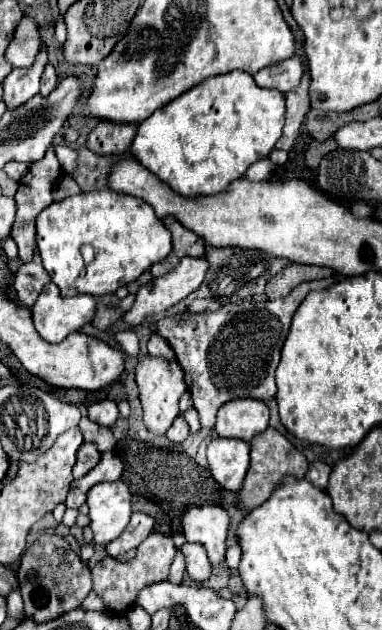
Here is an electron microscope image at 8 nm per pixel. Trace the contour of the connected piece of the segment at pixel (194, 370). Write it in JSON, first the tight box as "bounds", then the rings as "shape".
{"bounds":[157,279,335,425],"shape":[[[335,279],[309,281],[291,291],[289,297],[277,301],[241,301],[219,307],[217,311],[191,311],[161,317],[157,321],[157,333],[167,339],[173,347],[177,361],[185,367],[185,383],[193,397],[195,409],[199,411],[201,425],[213,425],[217,409],[241,397],[253,399],[273,399],[277,393],[275,387],[275,369],[279,363],[279,353],[285,343],[293,313],[303,303],[299,295],[325,289]]]}

